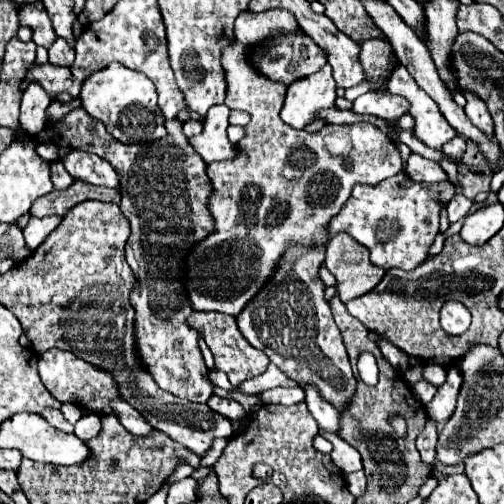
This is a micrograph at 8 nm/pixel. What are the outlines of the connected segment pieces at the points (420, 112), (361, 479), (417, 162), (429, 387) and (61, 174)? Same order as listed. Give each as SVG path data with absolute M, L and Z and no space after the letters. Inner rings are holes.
M403 65L397 69L395 75L391 75L387 89L391 93L403 95L411 103L409 113L415 119L415 139L431 149L441 149L449 139L455 137L455 131L451 131L451 125L443 119L437 103L415 83L415 79L411 79L409 71Z
M355 471L355 473L349 473L345 475L345 483L347 483L347 489L351 495L363 495L365 493L365 487L367 487L367 479L365 479L365 473L363 471Z
M411 153L407 161L407 175L417 183L443 183L449 179L439 163L423 159L415 153Z
M419 381L419 383L415 383L415 387L413 387L413 395L415 395L417 401L421 401L421 403L425 405L425 403L429 403L431 397L435 395L435 385L429 383L429 381Z
M53 161L51 163L51 181L53 181L55 189L67 189L67 187L71 187L71 183L75 179L65 171L61 161Z

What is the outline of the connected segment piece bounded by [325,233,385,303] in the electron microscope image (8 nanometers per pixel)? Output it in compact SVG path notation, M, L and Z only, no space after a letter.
M345 233L335 235L331 243L327 243L325 267L337 279L337 295L343 303L365 295L385 275L385 269L369 261L367 247Z

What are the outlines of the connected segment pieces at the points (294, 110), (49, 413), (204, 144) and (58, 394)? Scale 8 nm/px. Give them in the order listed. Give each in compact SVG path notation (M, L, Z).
M323 65L317 73L307 75L295 83L289 85L287 89L287 97L285 97L285 105L281 109L281 119L291 125L293 129L305 129L307 125L311 125L313 121L321 119L325 123L359 123L359 121L369 121L377 127L381 127L381 131L385 135L389 135L389 127L385 123L385 119L375 117L375 115L361 115L361 113L353 113L351 109L339 109L335 105L335 79L331 75L331 65Z
M47 407L47 409L41 411L41 415L43 415L53 427L57 427L57 429L61 429L61 431L67 431L67 433L73 433L73 425L63 417L63 413L61 413L59 409Z
M224 103L211 107L203 121L203 133L189 139L206 164L235 157L235 145L227 139L229 115L230 109Z
M45 351L39 355L39 375L43 385L51 391L51 395L65 403L75 403L83 411L95 413L95 415L113 415L111 411L111 399L123 399L119 395L119 387L115 383L115 377L109 375L109 371L103 371L99 367L91 367L91 363L75 357L71 351Z

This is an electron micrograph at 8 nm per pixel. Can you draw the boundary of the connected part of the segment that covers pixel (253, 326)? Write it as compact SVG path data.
M325 245L289 247L263 289L237 315L237 325L245 339L263 351L271 363L275 363L301 387L303 383L315 385L319 395L323 395L323 399L327 399L343 415L355 395L357 379L351 371L329 303L325 301L325 285L317 273L323 263L323 253Z

